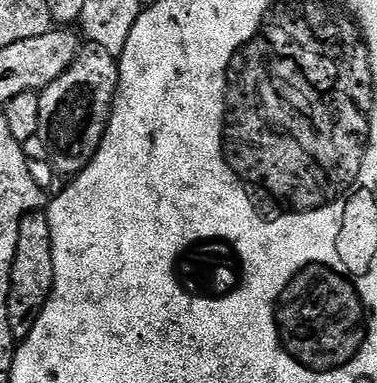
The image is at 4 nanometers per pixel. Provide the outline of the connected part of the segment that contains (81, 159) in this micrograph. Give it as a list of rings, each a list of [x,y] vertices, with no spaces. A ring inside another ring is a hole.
[[[84,45],[77,60],[39,94],[41,128],[39,137],[49,150],[50,165],[66,176],[82,172],[98,152],[111,119],[115,96],[119,92],[119,64],[105,48]]]

